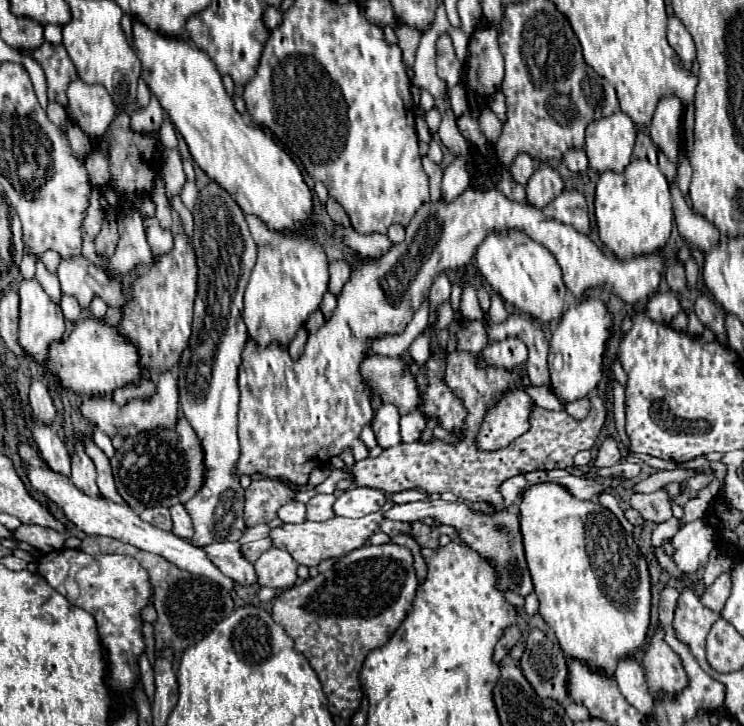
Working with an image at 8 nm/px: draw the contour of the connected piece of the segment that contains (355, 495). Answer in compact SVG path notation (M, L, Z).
M351 487L345 493L341 493L335 501L335 515L341 517L365 517L369 513L379 511L385 505L387 497L379 489L367 489L367 487Z

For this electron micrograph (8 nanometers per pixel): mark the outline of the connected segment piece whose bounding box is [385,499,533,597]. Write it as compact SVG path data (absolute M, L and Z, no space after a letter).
M435 499L435 501L417 501L417 503L405 503L405 505L393 505L393 509L389 509L385 513L387 519L395 519L395 521L415 521L415 519L425 519L425 517L433 517L443 525L449 525L457 531L457 535L461 537L463 545L467 545L469 549L477 551L485 561L495 563L495 587L505 593L507 589L517 593L517 595L529 595L533 591L533 583L531 583L531 575L525 563L525 553L523 553L523 537L521 537L521 529L519 529L519 513L511 513L507 507L497 507L495 513L481 513L481 511L473 511L467 503L461 501L443 501L443 499Z

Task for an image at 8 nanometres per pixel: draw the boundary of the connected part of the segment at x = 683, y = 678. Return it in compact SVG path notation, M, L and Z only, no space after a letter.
M657 629L649 647L645 649L643 667L647 673L649 689L657 695L675 695L687 687L687 675L675 651L663 641L663 631Z

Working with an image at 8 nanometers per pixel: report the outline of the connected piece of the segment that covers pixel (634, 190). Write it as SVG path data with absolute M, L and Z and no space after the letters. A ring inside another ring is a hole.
M633 159L623 173L605 171L595 189L595 219L599 239L619 259L659 251L671 235L673 209L669 185L665 175L659 171L658 163L654 165L648 159Z

